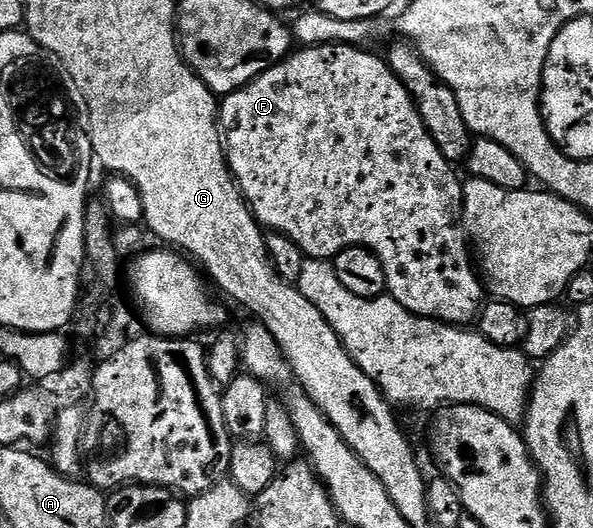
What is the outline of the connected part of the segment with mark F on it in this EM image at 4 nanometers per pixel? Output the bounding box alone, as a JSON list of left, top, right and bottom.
[219,43,485,326]

